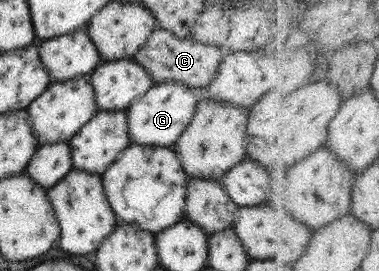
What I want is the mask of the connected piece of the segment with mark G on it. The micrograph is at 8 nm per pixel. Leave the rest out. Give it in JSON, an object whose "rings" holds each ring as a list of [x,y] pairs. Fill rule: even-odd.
{"rings":[[[180,82],[153,84],[125,110],[130,144],[170,148],[193,117],[197,99],[197,91]]]}

